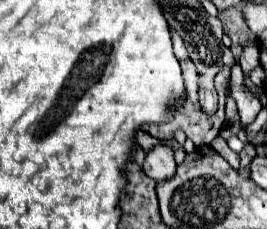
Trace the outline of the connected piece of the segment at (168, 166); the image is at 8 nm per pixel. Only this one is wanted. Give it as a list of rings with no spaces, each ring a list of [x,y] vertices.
[[[164,143],[152,147],[146,153],[142,171],[148,177],[152,177],[154,181],[166,181],[166,179],[170,179],[174,175],[174,171],[176,171],[176,161],[174,161],[172,149],[168,145],[164,145]]]

